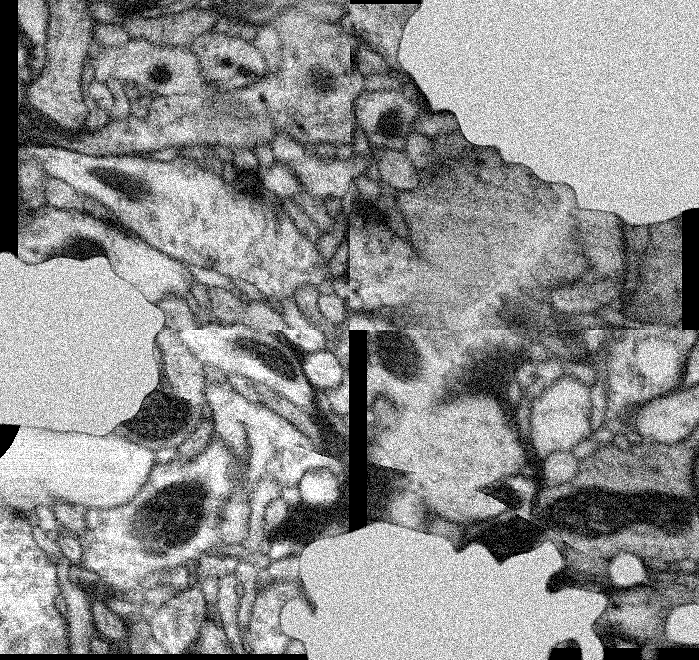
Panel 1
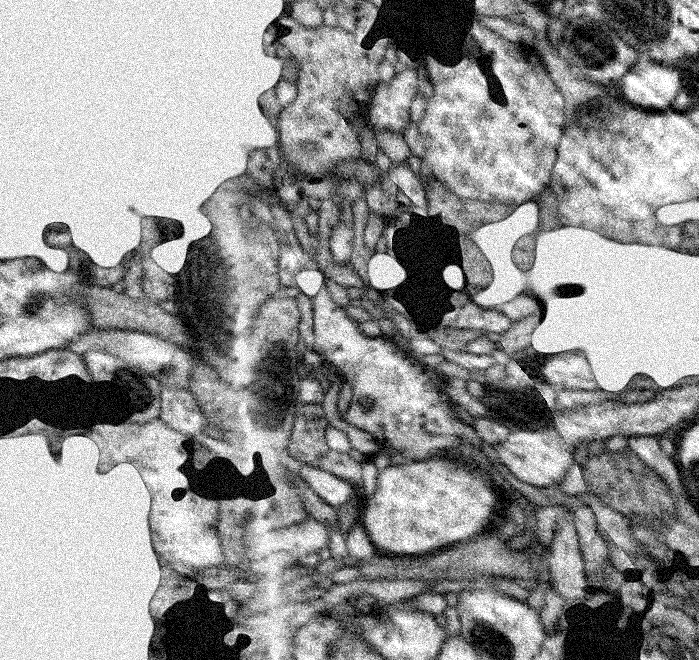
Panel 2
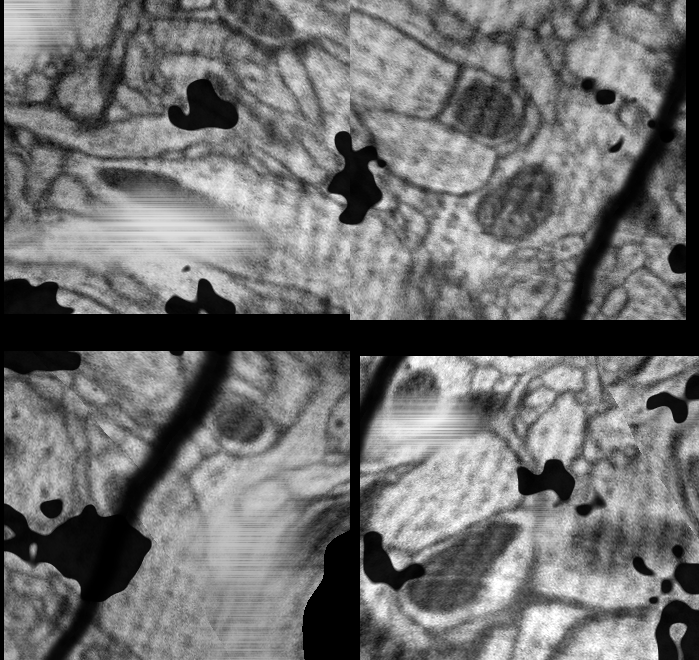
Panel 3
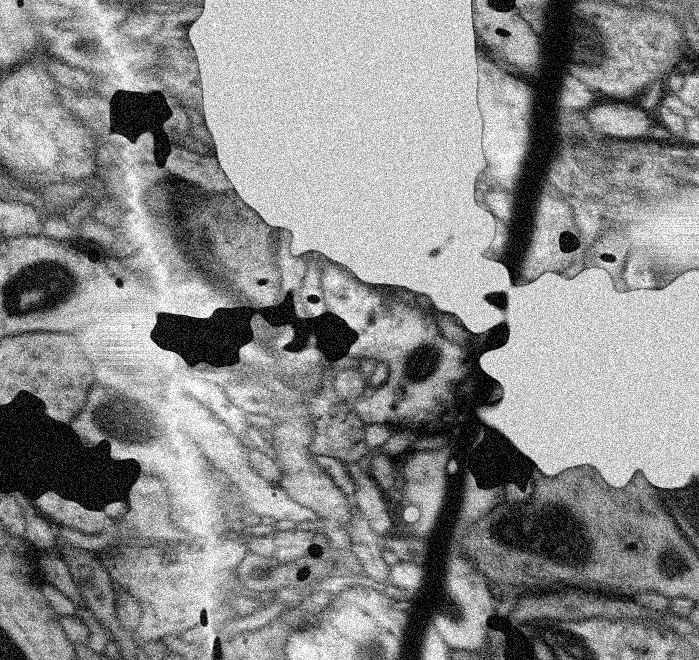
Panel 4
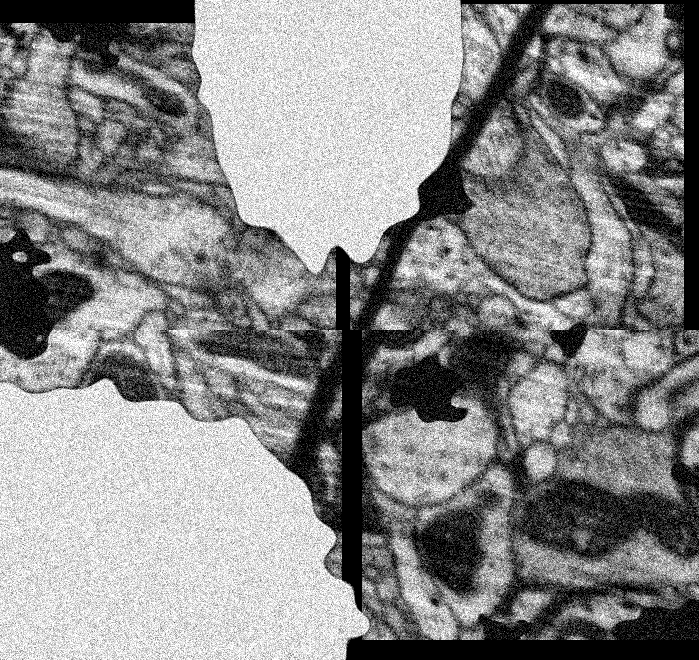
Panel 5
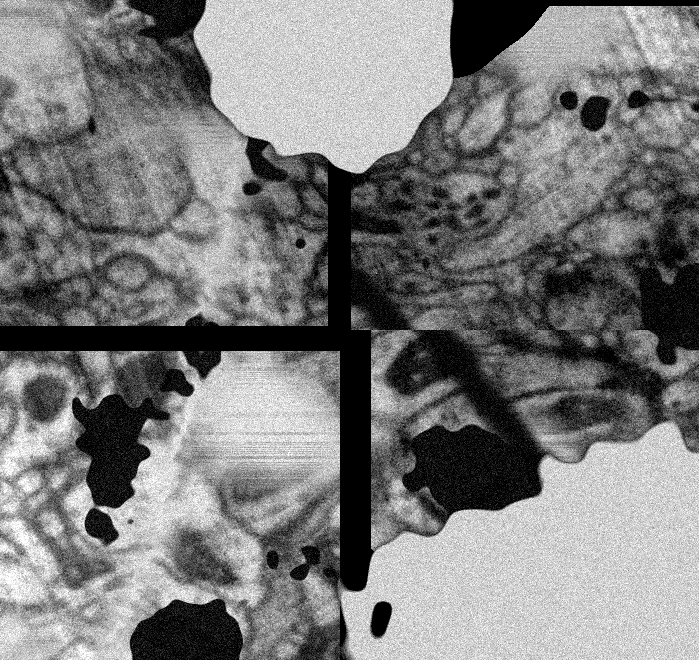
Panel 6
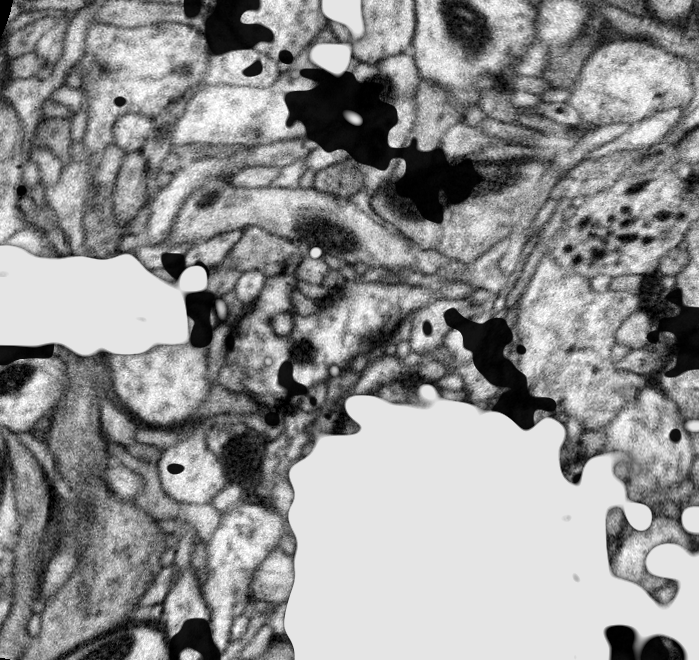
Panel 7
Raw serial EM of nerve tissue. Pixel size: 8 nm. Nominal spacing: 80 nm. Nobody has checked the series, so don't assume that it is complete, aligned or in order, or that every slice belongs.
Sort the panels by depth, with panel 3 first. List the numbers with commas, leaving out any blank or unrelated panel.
3, 1, 5, 6, 4, 7, 2

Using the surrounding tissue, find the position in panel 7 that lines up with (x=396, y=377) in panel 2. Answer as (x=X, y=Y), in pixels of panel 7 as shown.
(x=301, y=363)

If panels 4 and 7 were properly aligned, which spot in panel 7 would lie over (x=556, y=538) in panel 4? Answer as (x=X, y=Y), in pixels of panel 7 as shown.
(x=89, y=512)

